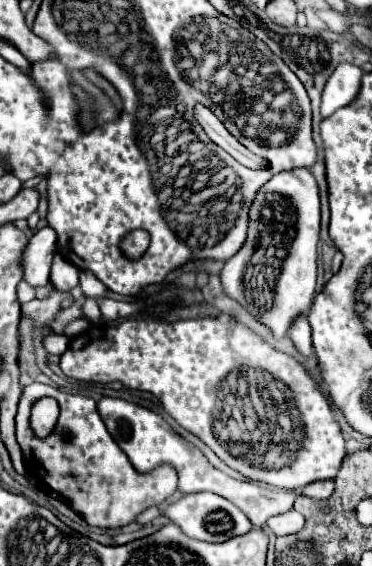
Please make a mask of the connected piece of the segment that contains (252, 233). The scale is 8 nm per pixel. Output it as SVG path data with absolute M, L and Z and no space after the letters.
M307 168L275 174L249 208L249 228L243 248L221 270L223 290L267 324L277 338L285 336L295 316L309 312L317 280L319 188Z

